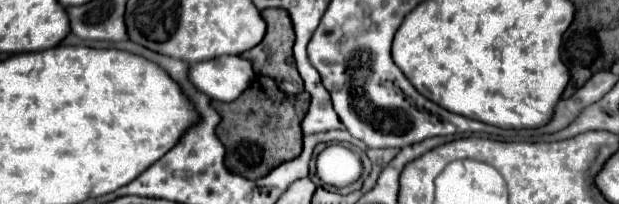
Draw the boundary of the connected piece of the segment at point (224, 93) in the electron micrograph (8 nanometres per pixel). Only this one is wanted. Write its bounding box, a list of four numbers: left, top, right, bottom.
[189,56,255,100]

